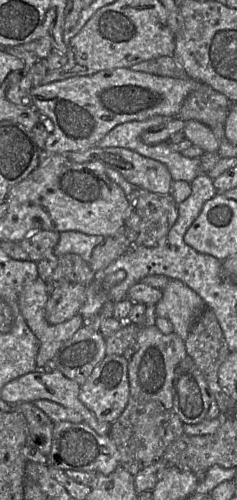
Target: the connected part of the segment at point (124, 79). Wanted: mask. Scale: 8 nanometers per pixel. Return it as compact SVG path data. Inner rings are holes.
M131 68L102 70L91 76L73 76L42 84L31 91L31 106L51 120L53 130L41 150L40 163L54 154L84 152L97 146L119 124L153 116L176 117L186 97L201 84L190 77L158 76Z

